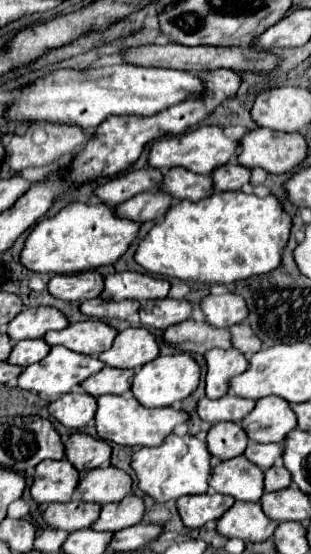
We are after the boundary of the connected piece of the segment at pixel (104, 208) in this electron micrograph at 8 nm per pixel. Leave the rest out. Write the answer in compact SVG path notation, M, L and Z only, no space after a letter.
M102 201L70 203L54 217L40 221L26 237L22 257L24 267L36 273L80 273L116 263L138 237L142 223L116 215L116 207Z

